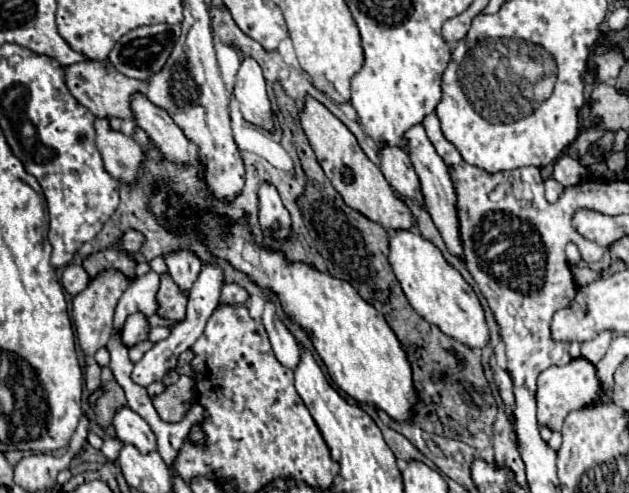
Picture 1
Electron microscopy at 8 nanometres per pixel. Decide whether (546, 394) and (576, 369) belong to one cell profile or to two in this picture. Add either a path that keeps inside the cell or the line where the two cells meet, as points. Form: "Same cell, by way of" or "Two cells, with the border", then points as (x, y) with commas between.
Same cell, by way of (561, 383)

